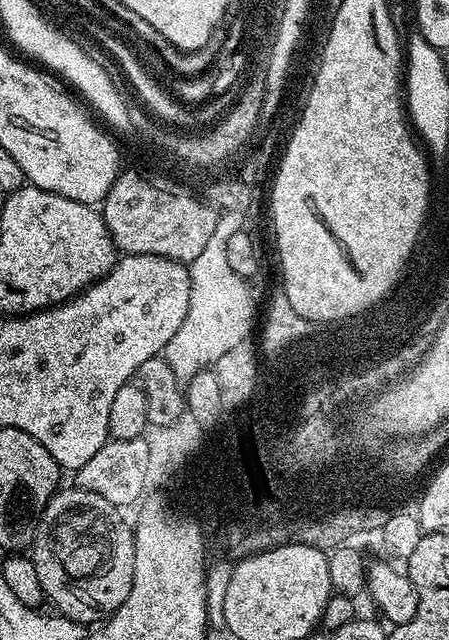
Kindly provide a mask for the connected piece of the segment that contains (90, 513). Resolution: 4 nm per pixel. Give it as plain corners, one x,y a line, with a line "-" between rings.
59,489
50,498
40,519
41,530
34,539
32,557
36,564
36,576
40,576
42,593
49,601
50,598
54,601
53,609
61,617
70,618
73,622
98,624
115,614
120,604
128,600
128,592
132,592
132,580
136,572
134,530
131,523
129,526
122,519
123,511
111,499
91,490
73,489

